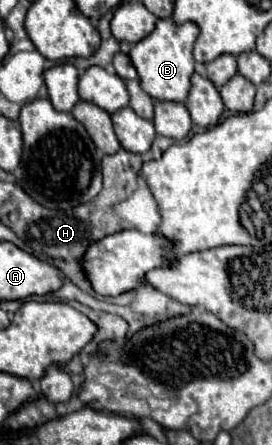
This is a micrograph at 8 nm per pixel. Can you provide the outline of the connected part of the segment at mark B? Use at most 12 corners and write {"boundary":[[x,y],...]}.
{"boundary":[[159,19],[129,57],[145,93],[183,103],[195,23]]}

